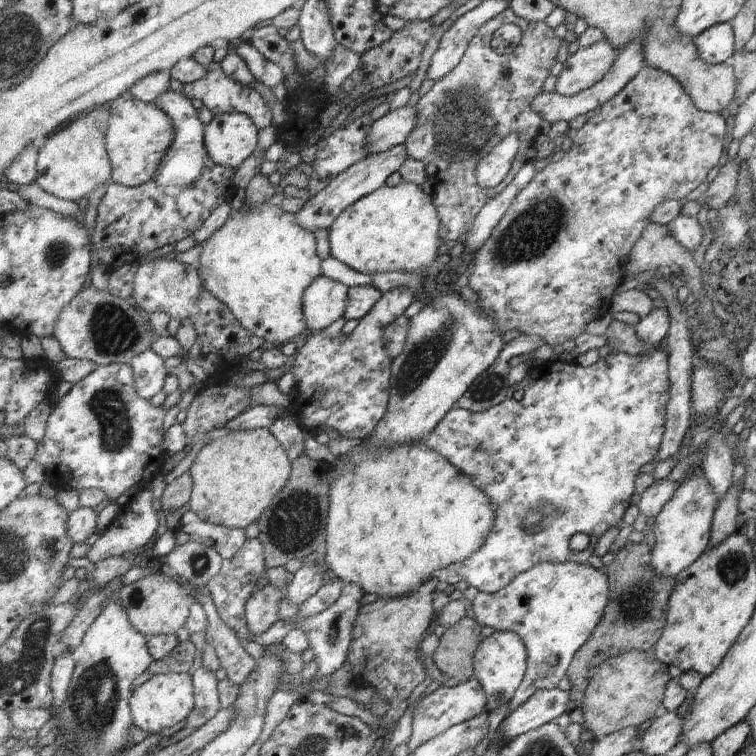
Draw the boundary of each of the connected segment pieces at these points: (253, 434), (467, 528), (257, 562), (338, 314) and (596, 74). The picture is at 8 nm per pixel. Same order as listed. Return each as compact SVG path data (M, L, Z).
M269 429L239 430L221 438L215 436L198 452L189 470L194 483L190 508L201 519L213 525L243 530L251 523L258 524L261 516L274 508L276 498L292 478L292 471L293 464L285 448Z
M361 441L352 451L342 456L343 468L333 470L333 482L330 492L330 514L328 521L328 540L325 543L324 551L325 563L328 568L340 580L345 583L357 584L363 588L365 594L375 594L379 599L382 598L401 598L407 594L417 592L427 580L433 580L437 570L464 562L473 554L479 552L487 542L489 534L493 532L493 526L496 525L497 508L493 508L493 500L489 494L485 494L473 478L460 472L447 458L435 450L427 447L425 441L415 442L415 444L405 444L405 446L393 446L375 452L369 442Z
M254 538L245 542L240 553L238 553L235 558L223 559L223 562L221 562L221 572L219 572L215 578L211 578L209 582L206 582L205 586L223 622L236 634L239 634L241 640L255 641L265 647L280 645L280 643L283 642L283 638L285 638L291 630L297 629L297 624L291 624L291 622L287 622L287 620L285 620L285 622L279 622L261 636L253 636L253 634L249 632L249 628L247 628L245 606L247 605L248 598L253 594L254 586L258 582L265 581L265 575L268 570L267 566L265 566L263 544L259 542L258 538Z
M327 276L317 278L304 298L305 320L310 334L323 331L345 316L349 306L349 288Z
M607 40L578 48L564 62L554 91L561 96L575 96L596 86L617 61L617 49Z

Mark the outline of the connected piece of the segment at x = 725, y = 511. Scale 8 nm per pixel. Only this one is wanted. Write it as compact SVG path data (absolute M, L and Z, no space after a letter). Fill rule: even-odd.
M741 483L729 486L729 492L716 502L716 508L712 515L707 547L719 545L719 542L729 538L735 530L735 518L737 518L737 494L741 491Z

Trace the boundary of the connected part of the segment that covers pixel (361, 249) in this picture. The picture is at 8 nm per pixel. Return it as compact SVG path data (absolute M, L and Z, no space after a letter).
M403 182L397 187L383 186L381 189L361 198L345 210L331 229L328 230L331 242L331 255L350 268L367 275L389 272L422 273L432 270L435 258L439 256L439 240L442 223L434 203L433 193L425 194L416 183Z

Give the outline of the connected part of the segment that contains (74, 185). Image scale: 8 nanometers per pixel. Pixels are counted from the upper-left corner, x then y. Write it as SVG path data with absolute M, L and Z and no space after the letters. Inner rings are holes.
M110 106L87 110L40 144L36 183L41 189L50 195L78 204L81 199L87 199L93 190L112 179L112 160L105 142L109 116Z

